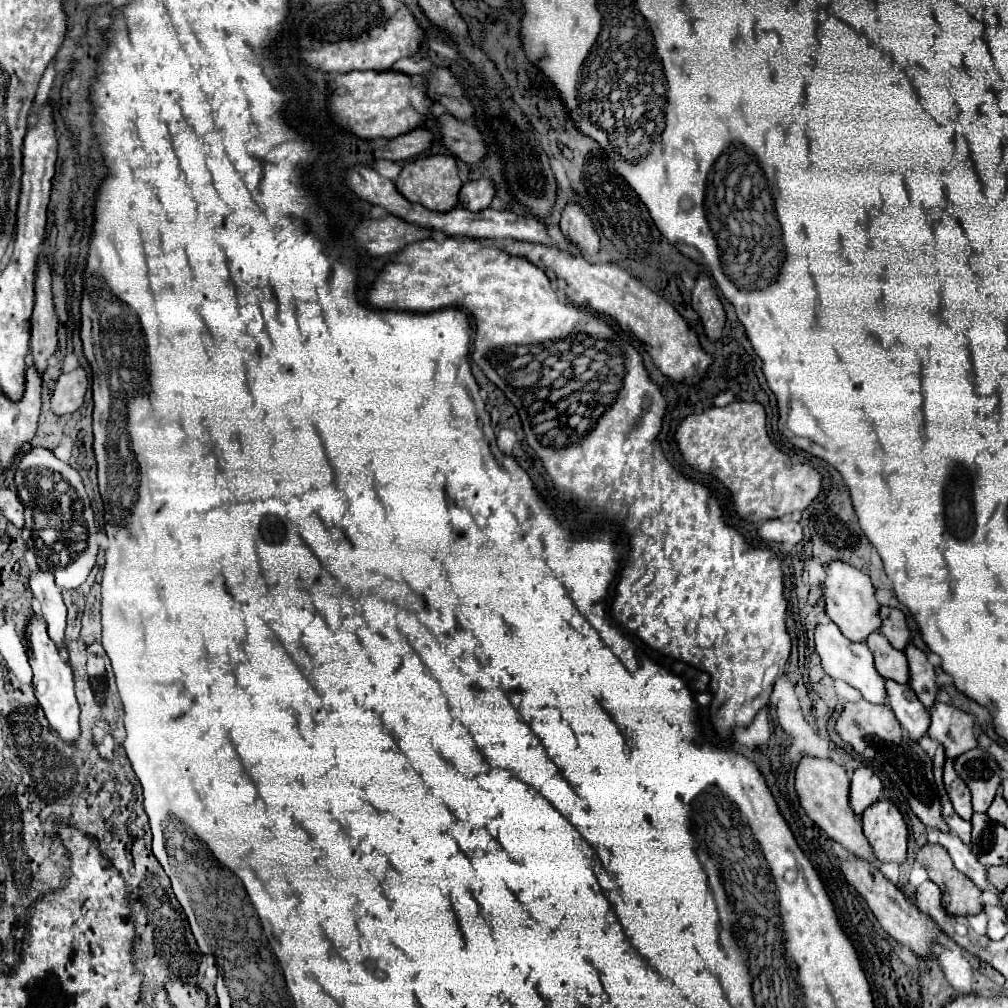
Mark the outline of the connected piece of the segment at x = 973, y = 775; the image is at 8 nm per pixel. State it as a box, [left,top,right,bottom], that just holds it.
[955,748,1001,812]

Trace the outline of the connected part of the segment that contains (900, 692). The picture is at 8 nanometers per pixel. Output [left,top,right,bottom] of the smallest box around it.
[885,680,929,742]

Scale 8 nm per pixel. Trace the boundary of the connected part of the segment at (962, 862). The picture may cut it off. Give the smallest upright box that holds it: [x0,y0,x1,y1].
[933,828,999,894]

